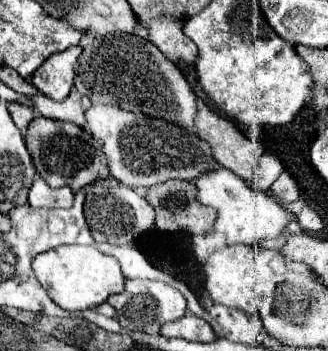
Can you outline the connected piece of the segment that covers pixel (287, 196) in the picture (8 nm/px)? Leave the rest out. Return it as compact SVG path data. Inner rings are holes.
M284 171L284 173L274 181L272 193L274 193L274 197L282 199L284 203L292 203L292 201L296 201L296 199L300 197L300 189L298 189L296 181L290 177L288 171Z

